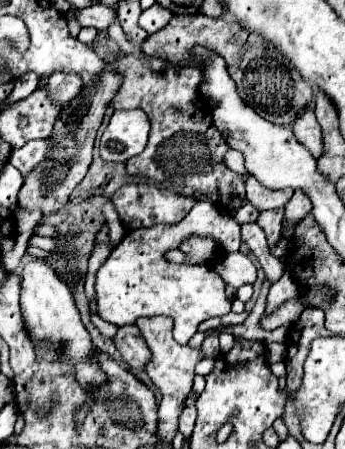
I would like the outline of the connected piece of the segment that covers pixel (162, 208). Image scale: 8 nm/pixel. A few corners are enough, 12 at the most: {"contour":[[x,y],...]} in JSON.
{"contour":[[154,185],[112,195],[128,229],[180,223],[194,197]]}

